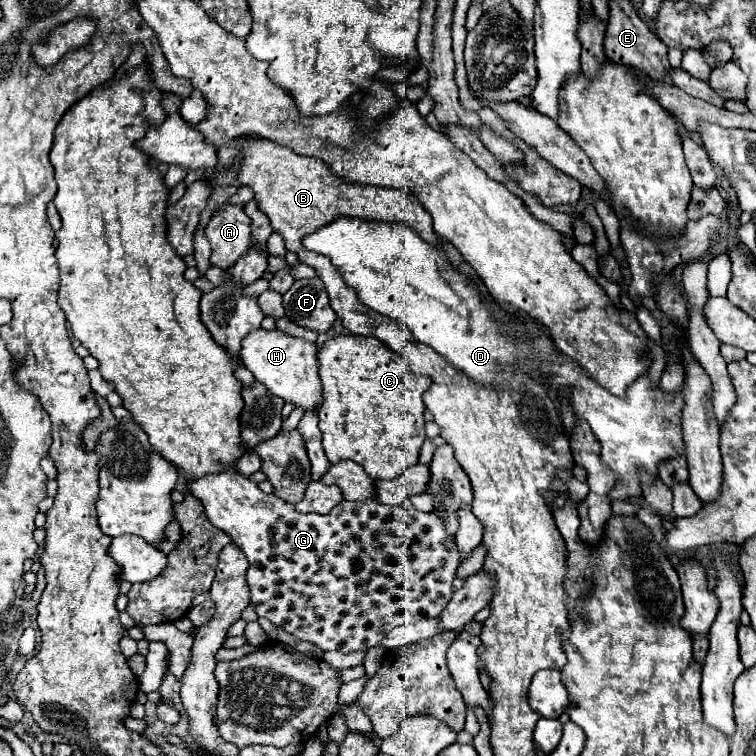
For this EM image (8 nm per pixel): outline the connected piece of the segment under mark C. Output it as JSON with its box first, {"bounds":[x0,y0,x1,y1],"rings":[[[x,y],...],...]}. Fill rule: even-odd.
{"bounds":[319,336,431,480],"rings":[[[363,336],[327,340],[319,350],[319,376],[323,382],[319,428],[331,464],[353,460],[375,480],[397,478],[405,468],[417,464],[425,440],[421,396],[431,386],[431,378],[413,374],[403,356],[379,340]]]}

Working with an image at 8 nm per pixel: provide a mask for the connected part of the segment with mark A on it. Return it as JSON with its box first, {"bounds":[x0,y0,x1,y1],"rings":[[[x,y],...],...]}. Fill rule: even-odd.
{"bounds":[205,204,251,266],"rings":[[[227,204],[217,210],[205,228],[205,236],[213,250],[211,264],[233,266],[251,246],[251,218],[243,212],[243,204]]]}

